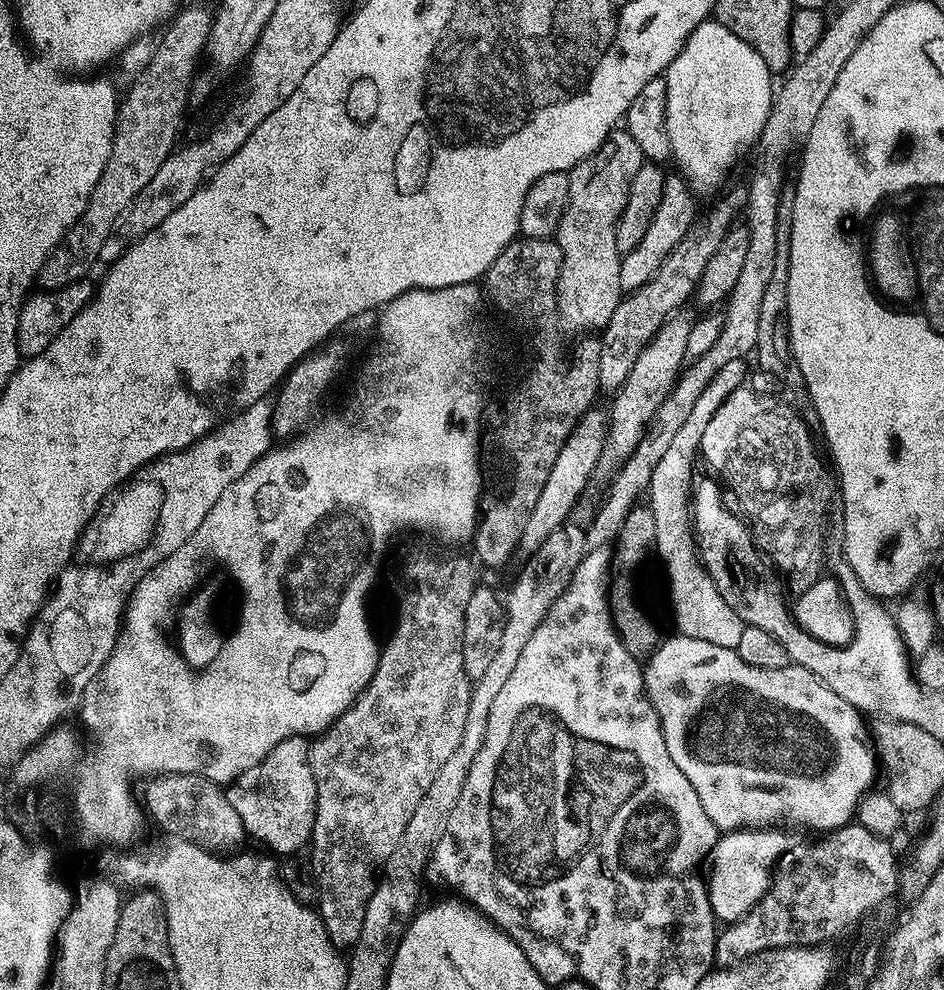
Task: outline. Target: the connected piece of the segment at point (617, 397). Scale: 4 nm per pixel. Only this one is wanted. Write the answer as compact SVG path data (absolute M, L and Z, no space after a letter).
M673 314L664 321L660 329L650 338L647 346L640 351L638 359L630 369L626 382L611 397L612 408L608 412L608 433L600 455L601 469L615 469L634 452L644 437L658 406L670 394L676 384L676 377L685 365L686 338L692 329L692 320L683 314Z

